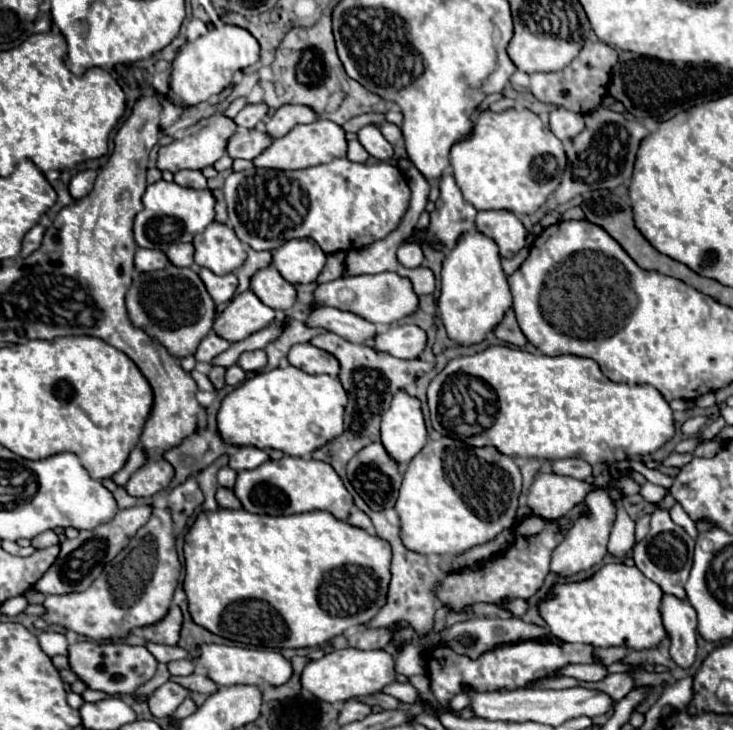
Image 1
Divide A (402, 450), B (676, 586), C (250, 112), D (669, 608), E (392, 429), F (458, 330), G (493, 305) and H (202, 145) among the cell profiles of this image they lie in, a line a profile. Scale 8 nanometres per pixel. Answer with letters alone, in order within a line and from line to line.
A E
B
C
D
F G
H

